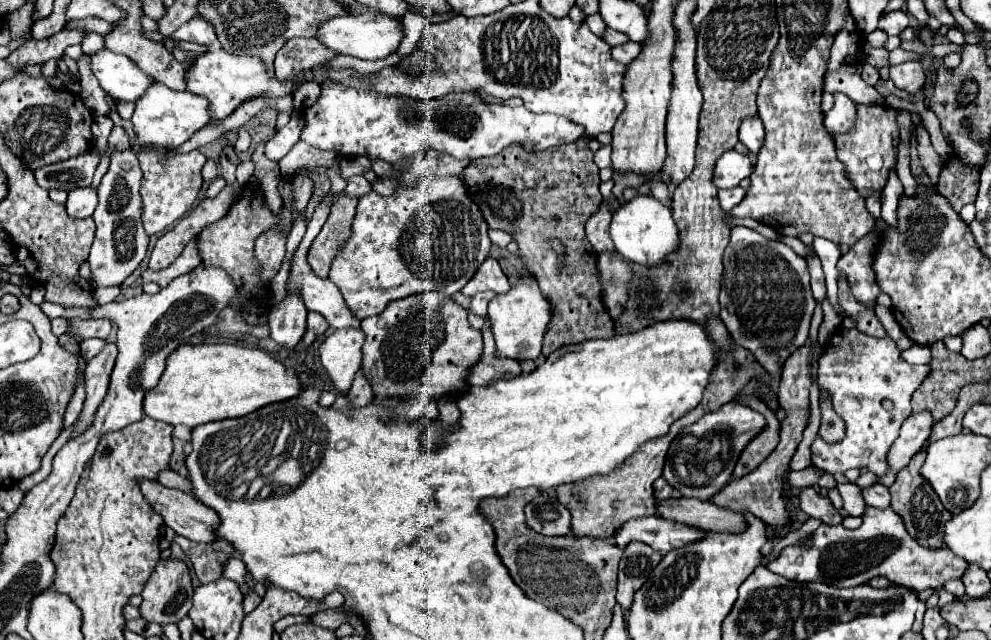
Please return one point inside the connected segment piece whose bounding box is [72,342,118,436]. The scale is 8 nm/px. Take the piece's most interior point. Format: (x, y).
(99, 369)

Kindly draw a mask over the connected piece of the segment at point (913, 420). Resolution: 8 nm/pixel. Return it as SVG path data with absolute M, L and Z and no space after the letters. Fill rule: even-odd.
M916 412L904 420L900 428L900 436L896 438L896 442L888 452L888 464L892 470L886 476L880 476L880 484L884 486L894 484L896 474L910 462L910 458L922 448L922 444L930 436L932 424L934 420L930 412Z

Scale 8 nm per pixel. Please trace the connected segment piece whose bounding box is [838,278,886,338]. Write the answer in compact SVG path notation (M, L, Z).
M838 278L838 286L840 286L838 304L840 304L840 308L846 312L846 316L856 322L856 328L858 328L860 332L868 334L868 336L876 336L876 338L886 336L880 320L878 320L876 314L874 314L874 308L860 304L860 302L852 296L846 280Z

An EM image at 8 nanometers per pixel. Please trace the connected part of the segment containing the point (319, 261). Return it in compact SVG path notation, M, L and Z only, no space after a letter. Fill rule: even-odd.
M342 196L334 202L328 220L322 226L322 232L316 236L308 254L308 262L314 274L320 274L322 278L328 276L334 254L338 252L338 248L342 248L342 244L346 244L346 238L352 234L354 216L356 216L356 198Z

